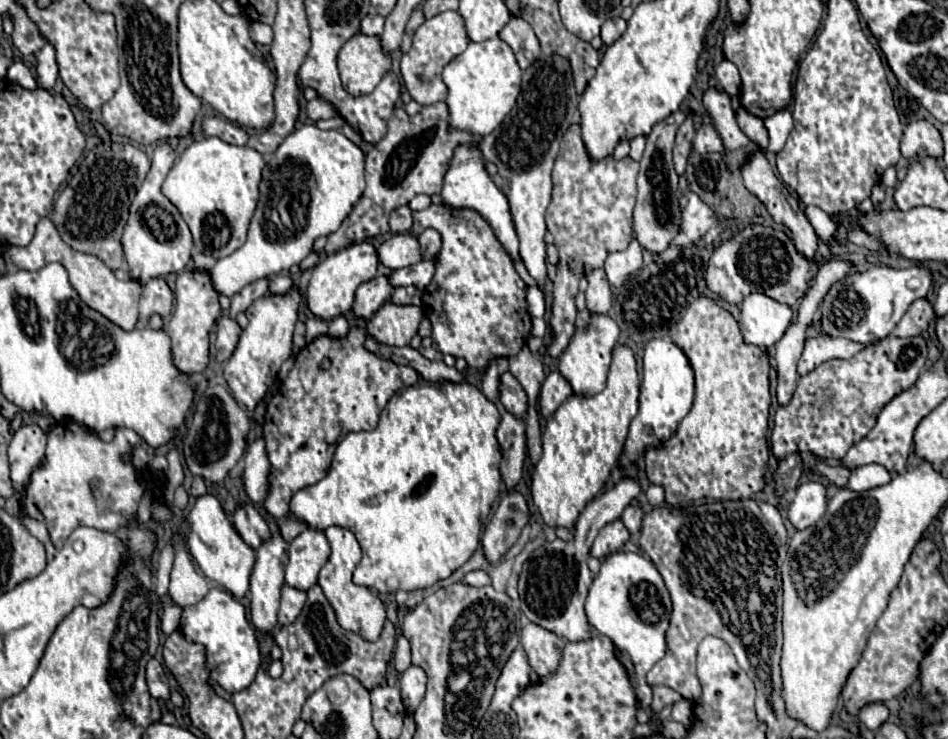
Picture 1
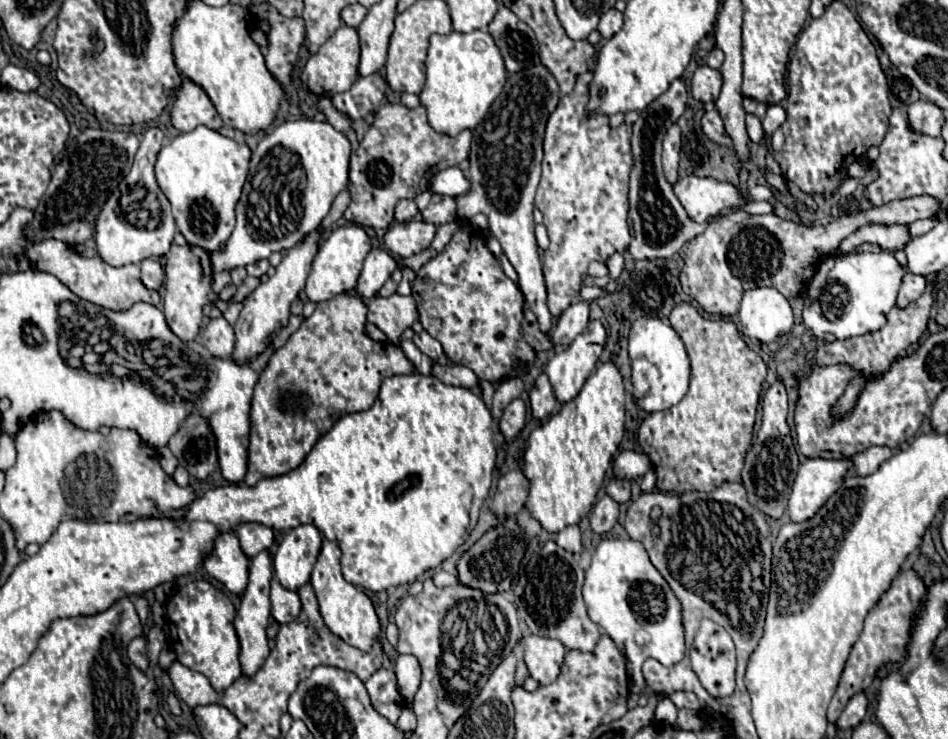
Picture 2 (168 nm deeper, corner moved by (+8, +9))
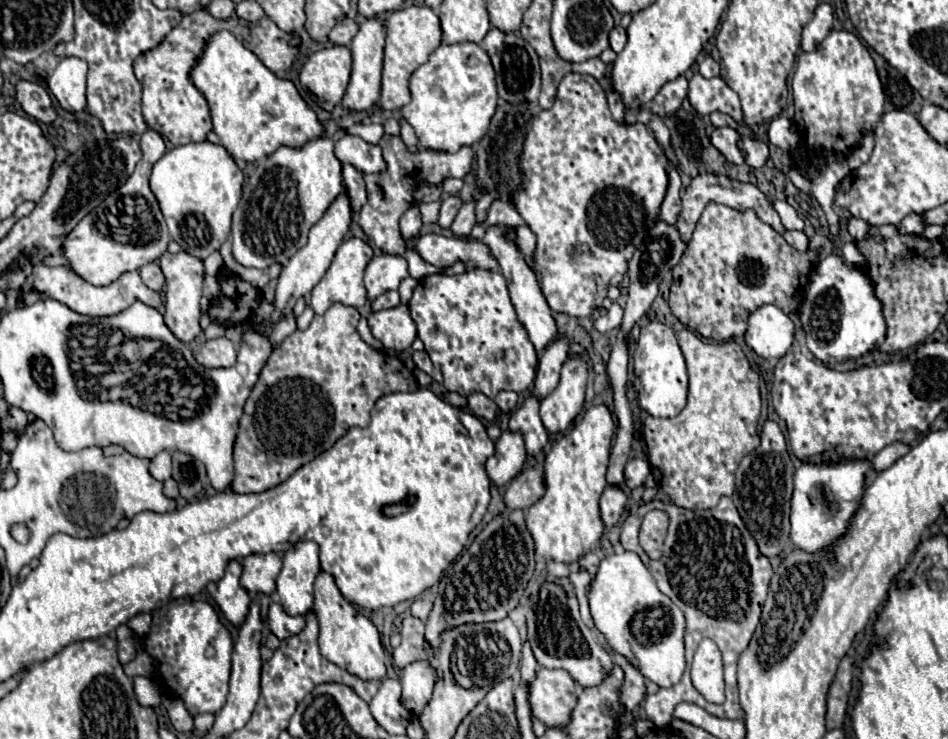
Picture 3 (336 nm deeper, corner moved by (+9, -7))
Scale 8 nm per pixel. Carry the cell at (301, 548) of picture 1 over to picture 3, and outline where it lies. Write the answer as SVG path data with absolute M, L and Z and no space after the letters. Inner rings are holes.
M298 542L282 558L282 572L276 580L276 598L290 614L304 614L312 608L312 584L320 572L318 544Z

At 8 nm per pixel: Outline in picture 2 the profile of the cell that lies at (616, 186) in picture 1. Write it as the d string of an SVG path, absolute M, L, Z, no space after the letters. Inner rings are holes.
M591 70L577 76L573 92L561 96L557 108L551 112L543 138L543 174L535 206L543 214L543 224L551 240L545 250L543 274L553 316L559 316L579 298L591 262L603 264L611 254L625 252L631 240L627 226L627 190L633 168L631 126L623 122L611 128L607 116L587 112L591 78Z

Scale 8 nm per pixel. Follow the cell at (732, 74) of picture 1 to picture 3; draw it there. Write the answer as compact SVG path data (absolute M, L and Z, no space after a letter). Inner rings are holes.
M706 56L706 58L700 62L700 74L702 74L704 78L720 76L720 64L718 64L712 56Z

